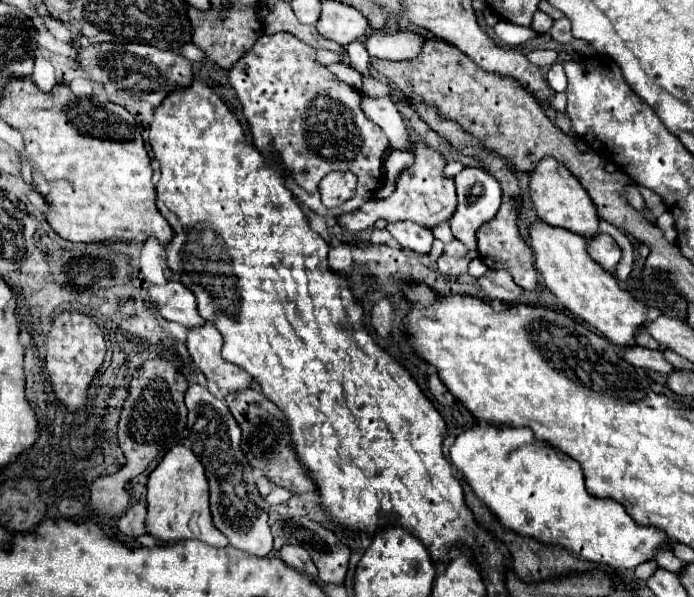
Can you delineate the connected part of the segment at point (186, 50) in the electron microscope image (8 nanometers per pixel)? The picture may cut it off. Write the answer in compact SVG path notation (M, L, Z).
M192 43L185 44L185 46L182 46L179 51L185 56L185 58L191 61L203 61L206 59L203 51Z

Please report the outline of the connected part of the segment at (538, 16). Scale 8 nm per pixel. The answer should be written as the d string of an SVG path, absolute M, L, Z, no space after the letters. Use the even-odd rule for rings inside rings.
M537 10L533 14L533 20L531 20L531 30L535 30L535 32L547 32L551 28L551 24L553 24L553 18L549 18L545 12Z

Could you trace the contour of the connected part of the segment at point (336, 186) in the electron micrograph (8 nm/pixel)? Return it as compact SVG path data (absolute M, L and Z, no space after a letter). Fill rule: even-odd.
M329 172L319 182L319 194L327 208L341 206L355 196L357 176L353 172Z

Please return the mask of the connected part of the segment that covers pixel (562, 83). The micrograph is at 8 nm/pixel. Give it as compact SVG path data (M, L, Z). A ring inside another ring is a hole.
M553 64L549 68L549 72L547 72L547 84L555 92L565 92L565 88L567 88L567 76L565 76L561 64Z

